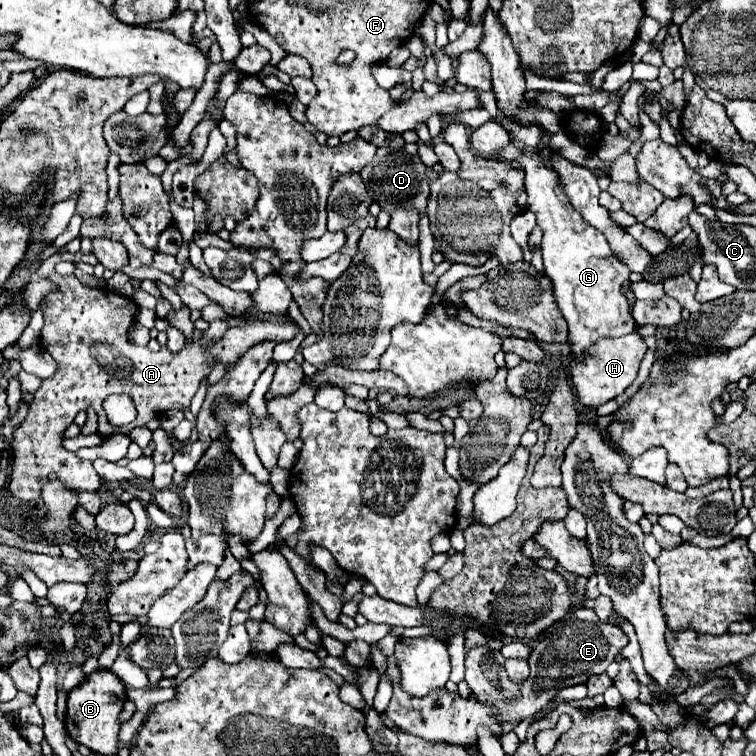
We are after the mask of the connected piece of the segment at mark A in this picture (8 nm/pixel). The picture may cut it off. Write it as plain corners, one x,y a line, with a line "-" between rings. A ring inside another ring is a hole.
53,273
49,277
49,281
59,285
59,291
49,293
45,299
53,299
53,301
45,301
43,299
43,315
45,315
45,325
41,331
41,345
43,349
57,361
57,371
53,377
45,379
41,389
35,393
31,405
29,405
29,415
27,419
13,431
13,463
11,463
11,483
9,483
9,491
23,499
23,501
37,501
41,497
41,487
45,483
45,479
55,473
57,477
61,477
61,481
65,481
67,485
75,487
75,455
71,451
67,451
63,447
63,431
73,423
75,415
87,407
93,407
95,413
99,415
99,433
101,435
113,435
113,433
129,433
133,427
141,427
147,425
153,417
159,417
161,413
169,413
169,411
181,411
185,407
189,407
193,395
197,393
197,389
201,387
201,381
209,377
211,369
217,363
223,363
227,369
235,367
235,363
255,345
261,341
273,341
273,343
287,343
291,341
297,333
299,333
299,325
289,317
287,321
247,321
239,327
229,327
225,331
225,335
215,341
213,345
205,347
201,345
201,331
195,329
193,337
185,341
185,347
179,353
171,353
169,349
161,349
157,353
149,351
147,347
137,347
131,345
127,340
127,331
134,321
137,313
137,305
133,303
133,299
121,297
113,291
105,291
105,289
91,289
87,285
83,285
75,275
69,277
61,277
57,273
-
111,393
127,393
137,409
137,419
131,421
129,425
121,425
121,427
113,427
107,421
107,415
103,411
103,401
107,399
107,395

